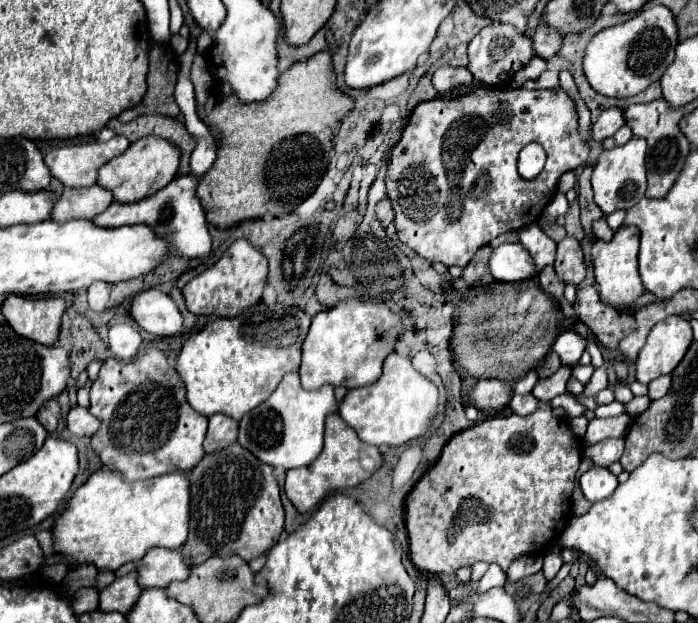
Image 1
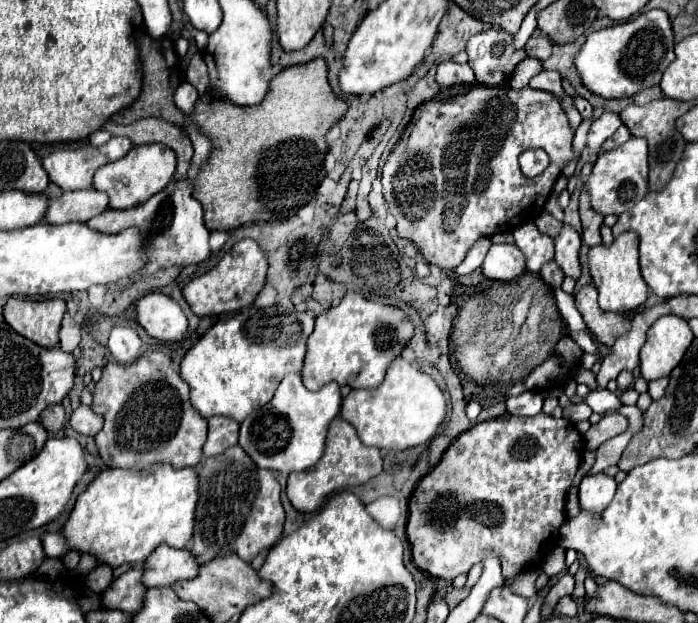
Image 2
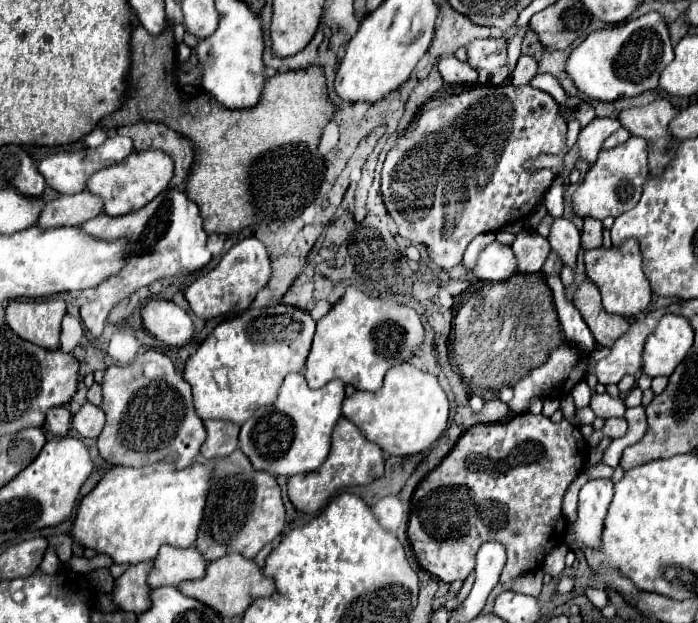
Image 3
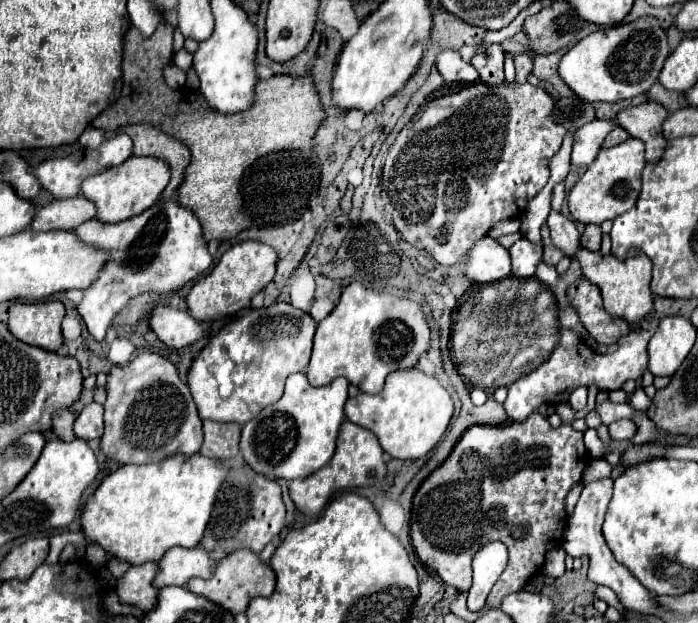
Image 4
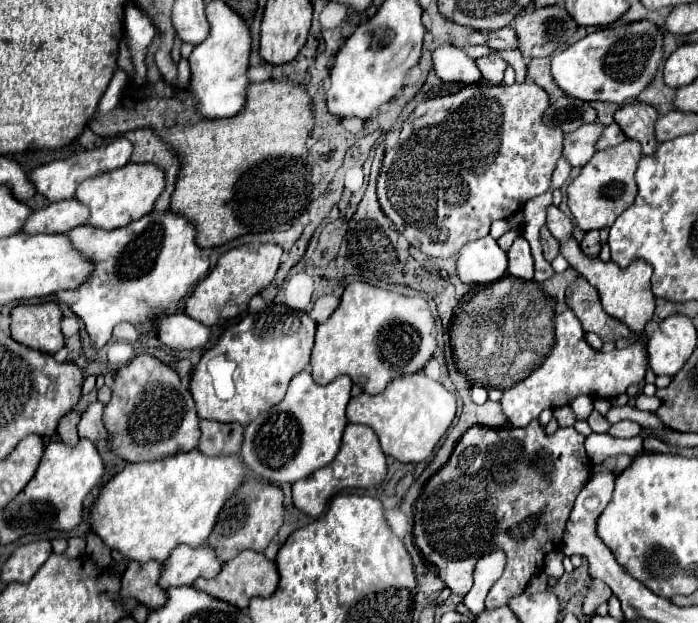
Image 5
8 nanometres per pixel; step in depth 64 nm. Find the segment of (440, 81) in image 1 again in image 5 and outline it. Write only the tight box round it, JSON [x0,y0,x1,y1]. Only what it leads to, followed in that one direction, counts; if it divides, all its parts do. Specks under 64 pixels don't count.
[432,46,482,84]

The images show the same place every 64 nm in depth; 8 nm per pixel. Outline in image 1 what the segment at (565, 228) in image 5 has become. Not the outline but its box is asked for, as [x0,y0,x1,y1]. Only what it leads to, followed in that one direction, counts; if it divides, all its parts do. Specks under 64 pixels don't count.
[554,234,586,286]

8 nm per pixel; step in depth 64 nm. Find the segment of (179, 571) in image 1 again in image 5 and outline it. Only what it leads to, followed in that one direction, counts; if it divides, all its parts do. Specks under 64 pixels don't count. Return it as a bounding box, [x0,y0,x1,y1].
[160,546,224,590]

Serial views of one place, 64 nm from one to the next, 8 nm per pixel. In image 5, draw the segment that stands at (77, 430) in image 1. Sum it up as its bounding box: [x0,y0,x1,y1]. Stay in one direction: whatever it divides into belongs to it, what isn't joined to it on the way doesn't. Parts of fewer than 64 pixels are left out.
[78,402,108,442]

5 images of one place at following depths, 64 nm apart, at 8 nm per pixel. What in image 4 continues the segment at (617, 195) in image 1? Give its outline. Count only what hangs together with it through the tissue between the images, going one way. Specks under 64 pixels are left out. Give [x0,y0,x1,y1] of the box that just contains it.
[568,138,646,226]

